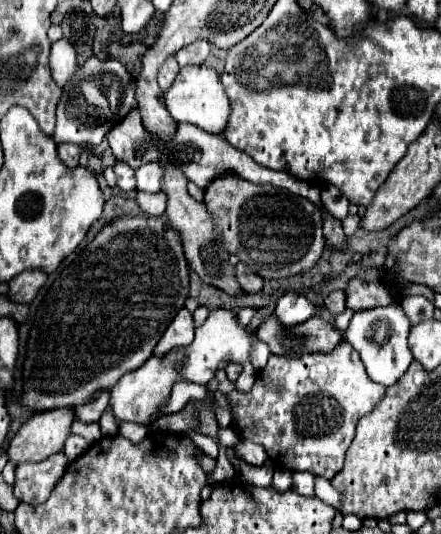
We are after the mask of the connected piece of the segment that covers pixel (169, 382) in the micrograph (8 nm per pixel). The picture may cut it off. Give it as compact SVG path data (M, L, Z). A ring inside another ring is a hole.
M213 309L205 325L197 327L195 341L189 347L171 351L163 359L153 355L139 369L121 377L121 381L111 389L109 397L109 407L117 423L133 421L139 425L151 425L151 417L157 413L157 407L169 401L171 389L179 379L205 385L215 377L217 369L225 369L229 361L237 361L243 365L243 373L239 375L239 391L247 393L253 387L253 367L249 363L249 351L253 343L257 343L257 333L249 333L247 327L241 327L235 313L227 309Z

